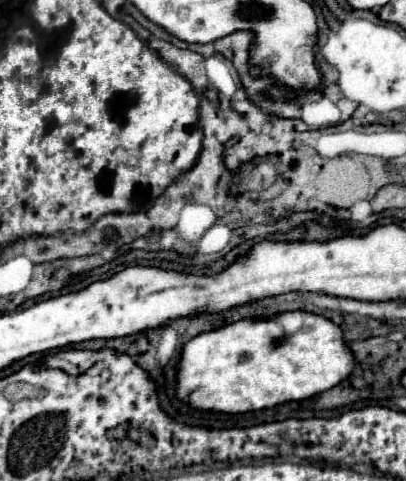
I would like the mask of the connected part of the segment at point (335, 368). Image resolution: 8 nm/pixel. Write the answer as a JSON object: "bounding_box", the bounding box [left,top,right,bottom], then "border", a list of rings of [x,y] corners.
{"bounding_box":[177,311,355,413],"border":[[[291,311],[269,319],[243,319],[209,333],[201,333],[183,347],[177,371],[177,397],[187,401],[193,409],[247,413],[275,407],[287,401],[301,401],[315,397],[351,375],[355,357],[349,349],[343,329],[323,315]]]}

